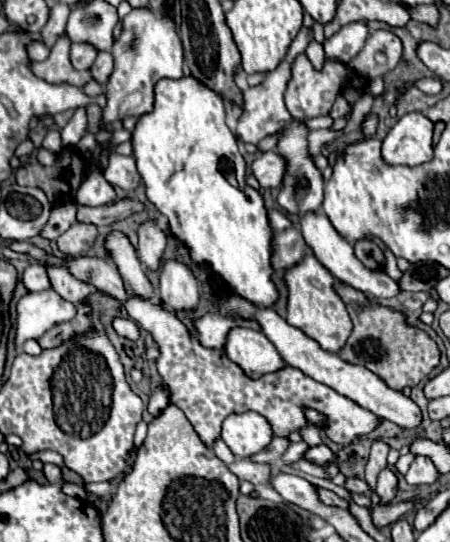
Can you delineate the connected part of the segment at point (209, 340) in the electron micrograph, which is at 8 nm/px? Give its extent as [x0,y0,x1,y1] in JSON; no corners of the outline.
[196,313,258,349]

